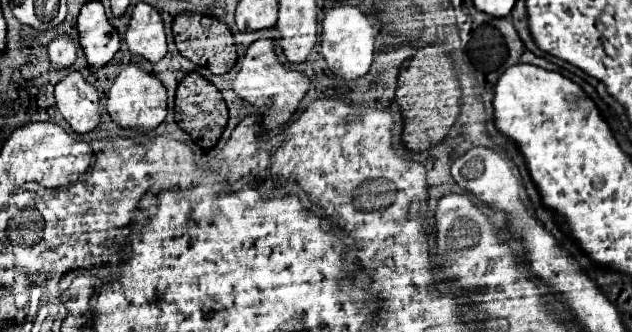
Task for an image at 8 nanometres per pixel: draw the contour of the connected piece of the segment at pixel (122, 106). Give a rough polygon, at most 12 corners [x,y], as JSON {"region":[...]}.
{"region":[[129,63],[107,95],[121,127],[155,129],[167,115],[167,89]]}

